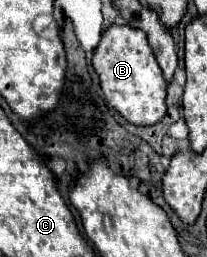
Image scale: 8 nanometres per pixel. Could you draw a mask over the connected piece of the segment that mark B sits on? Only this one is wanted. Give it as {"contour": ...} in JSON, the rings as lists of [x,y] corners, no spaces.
{"contour":[[[111,25],[93,53],[93,67],[99,75],[101,91],[107,103],[133,125],[153,125],[163,119],[167,111],[167,83],[163,71],[147,43],[141,29],[129,25]]]}

